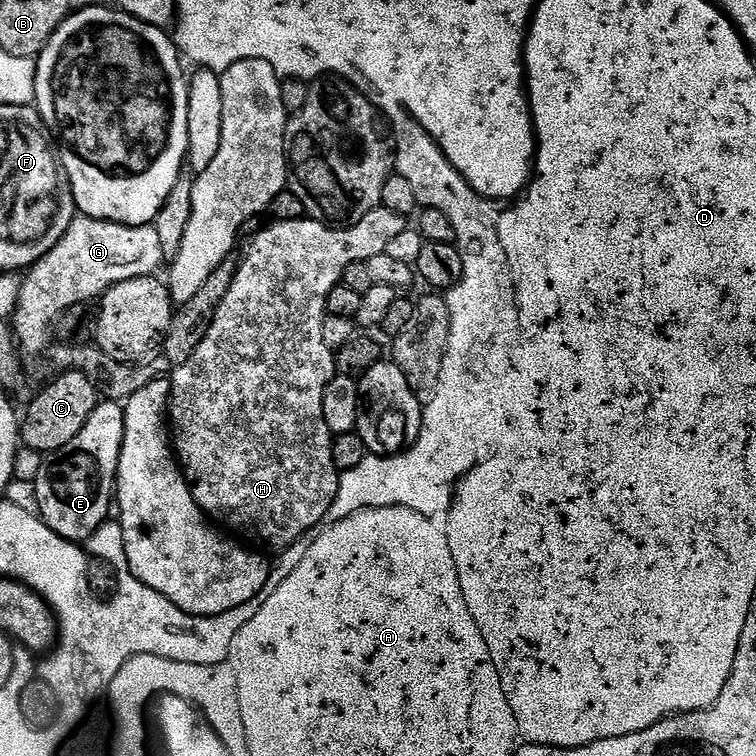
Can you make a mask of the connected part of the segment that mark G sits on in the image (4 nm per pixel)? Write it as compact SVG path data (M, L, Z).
M77 215L58 246L27 269L23 277L14 315L16 342L21 353L25 357L42 355L48 343L53 343L53 328L64 312L75 304L87 305L90 300L95 301L114 285L130 278L159 273L160 264L164 263L158 230L152 224L131 228L109 220Z

